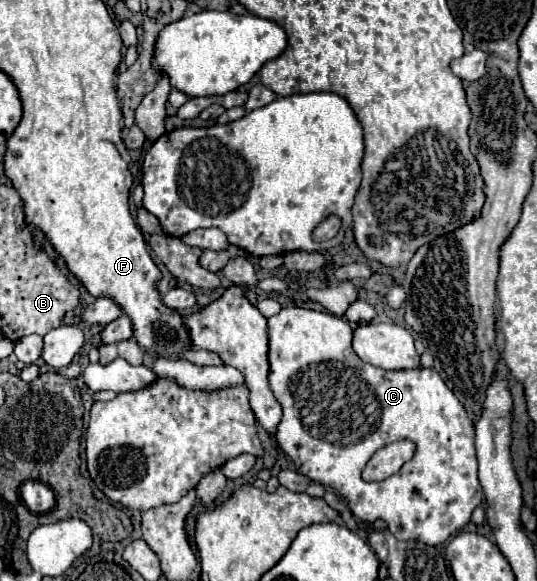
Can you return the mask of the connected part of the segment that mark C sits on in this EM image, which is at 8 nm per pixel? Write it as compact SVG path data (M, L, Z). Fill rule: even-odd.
M282 308L278 314L268 318L268 382L270 388L276 396L276 400L282 406L282 420L274 432L274 438L278 442L278 446L282 448L282 452L286 452L294 464L296 470L304 476L308 476L314 482L320 482L324 486L330 486L334 492L338 492L338 496L348 500L350 510L354 512L356 518L360 518L362 522L374 522L374 520L384 520L388 524L388 530L398 538L398 540L420 540L424 544L436 546L446 542L448 538L452 538L456 532L460 532L468 522L470 522L470 514L476 506L482 504L484 500L484 492L480 488L478 482L478 460L476 460L476 450L474 450L474 426L468 420L468 414L464 412L464 406L456 400L456 396L448 390L448 386L444 384L444 380L438 376L436 370L432 368L412 368L412 370L384 370L372 364L362 362L356 352L352 350L352 328L348 326L346 318L328 314L328 312L318 312L318 310L308 310L308 308ZM398 440L410 440L416 444L416 452L412 456L412 460L408 460L394 476L382 480L382 482L364 482L362 480L362 470L368 464L368 460L374 456L376 450L384 448L386 444L398 442Z

